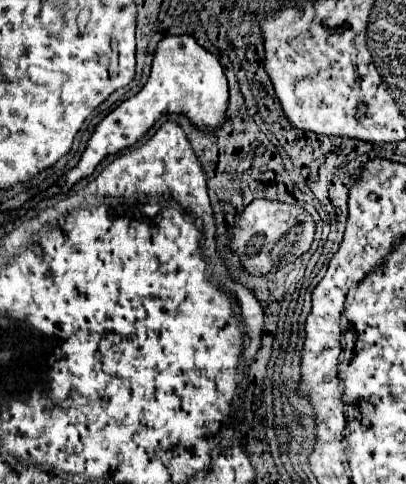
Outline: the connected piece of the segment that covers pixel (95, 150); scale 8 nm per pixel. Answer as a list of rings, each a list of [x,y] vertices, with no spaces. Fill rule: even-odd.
[[[184,34],[162,38],[156,48],[152,72],[146,86],[136,96],[124,100],[94,128],[78,166],[66,174],[64,190],[70,190],[82,178],[88,178],[104,158],[134,146],[162,114],[184,114],[196,128],[214,132],[214,128],[226,118],[226,108],[228,82],[218,58],[204,50],[192,36]]]

